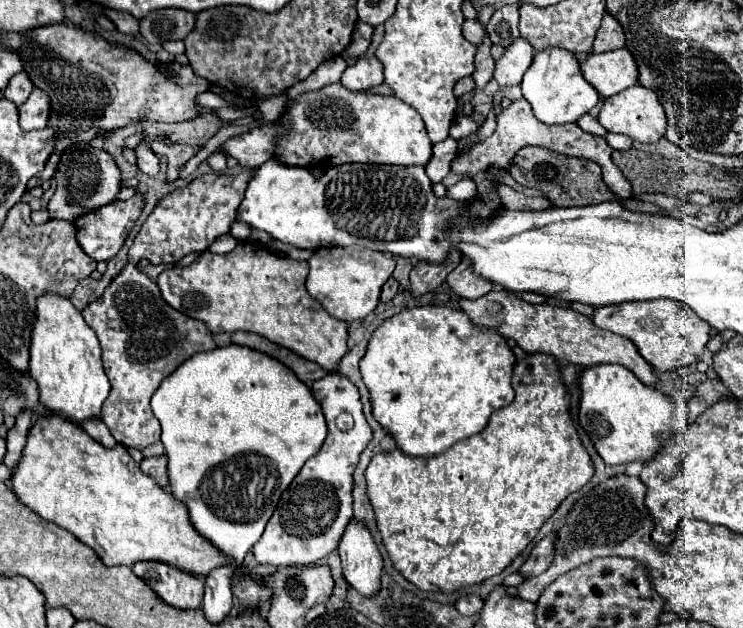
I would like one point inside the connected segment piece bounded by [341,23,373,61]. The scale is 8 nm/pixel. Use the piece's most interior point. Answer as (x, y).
(362, 35)

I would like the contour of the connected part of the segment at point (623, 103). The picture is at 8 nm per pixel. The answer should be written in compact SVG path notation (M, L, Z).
M641 85L629 87L613 97L607 97L599 113L599 123L611 133L629 135L633 141L639 141L639 143L657 143L667 129L667 117L665 117L663 105L659 103L659 97L655 95L655 91Z

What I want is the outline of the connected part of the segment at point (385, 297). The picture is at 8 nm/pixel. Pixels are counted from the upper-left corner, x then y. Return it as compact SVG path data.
M389 277L387 283L385 283L385 287L383 287L383 291L381 291L381 301L383 301L383 303L391 301L391 299L397 295L397 287L399 287L397 279L395 279L395 277Z

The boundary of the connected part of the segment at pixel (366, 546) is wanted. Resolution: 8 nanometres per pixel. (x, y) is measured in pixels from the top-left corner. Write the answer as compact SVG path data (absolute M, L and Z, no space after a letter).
M351 519L339 543L339 555L349 587L357 589L363 597L379 595L383 559L369 531L361 527L361 523L357 523L355 519Z

